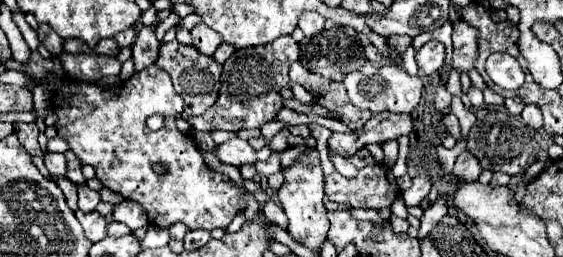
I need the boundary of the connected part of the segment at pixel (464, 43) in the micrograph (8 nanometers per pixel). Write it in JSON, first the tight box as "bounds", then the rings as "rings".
{"bounds":[452,20,478,72],"rings":[[[458,20],[452,30],[452,42],[454,42],[454,56],[452,66],[468,72],[478,56],[478,32],[476,28],[468,26],[464,20]]]}

